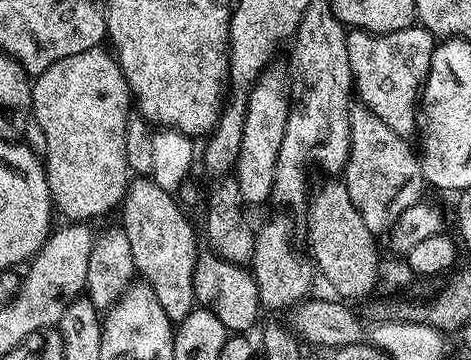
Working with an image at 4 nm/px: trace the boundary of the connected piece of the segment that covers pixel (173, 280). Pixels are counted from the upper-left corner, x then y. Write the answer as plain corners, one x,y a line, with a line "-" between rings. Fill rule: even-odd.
143,175
127,184
120,206
120,227
128,235
137,276
150,286
171,323
183,321
195,308
192,275
200,250
189,219
174,200
175,194
164,191
164,187
156,187
153,179

